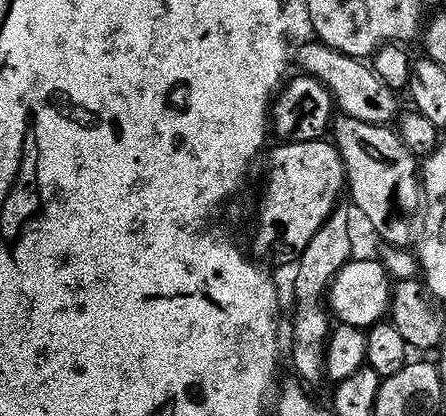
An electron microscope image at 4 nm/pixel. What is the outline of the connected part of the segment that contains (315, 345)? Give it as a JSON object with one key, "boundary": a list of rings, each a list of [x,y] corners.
{"boundary":[[[339,204],[334,207],[334,211],[324,220],[324,224],[320,224],[320,228],[316,228],[316,236],[312,236],[312,240],[308,240],[306,247],[297,255],[298,267],[294,270],[294,302],[298,307],[294,310],[294,327],[290,330],[290,358],[294,361],[295,372],[299,374],[297,377],[303,383],[314,382],[317,378],[323,377],[322,357],[326,351],[326,340],[332,329],[332,318],[323,302],[327,297],[334,274],[340,272],[342,265],[351,261],[352,258],[352,253],[350,254],[351,211],[349,209],[346,211],[344,206]]]}

